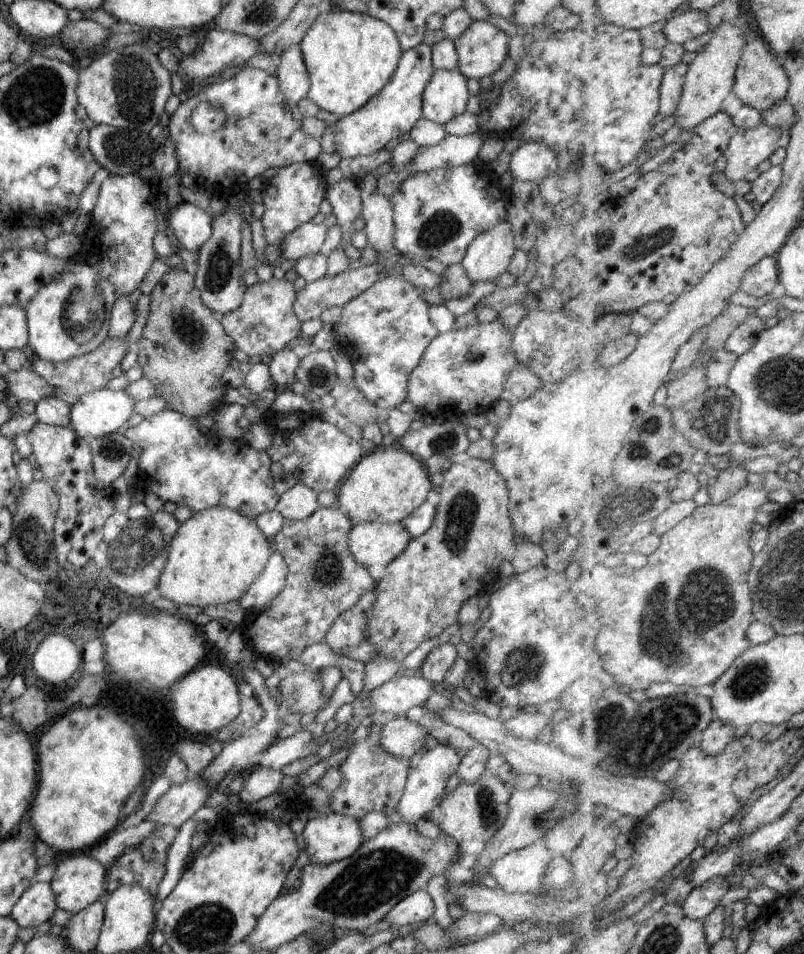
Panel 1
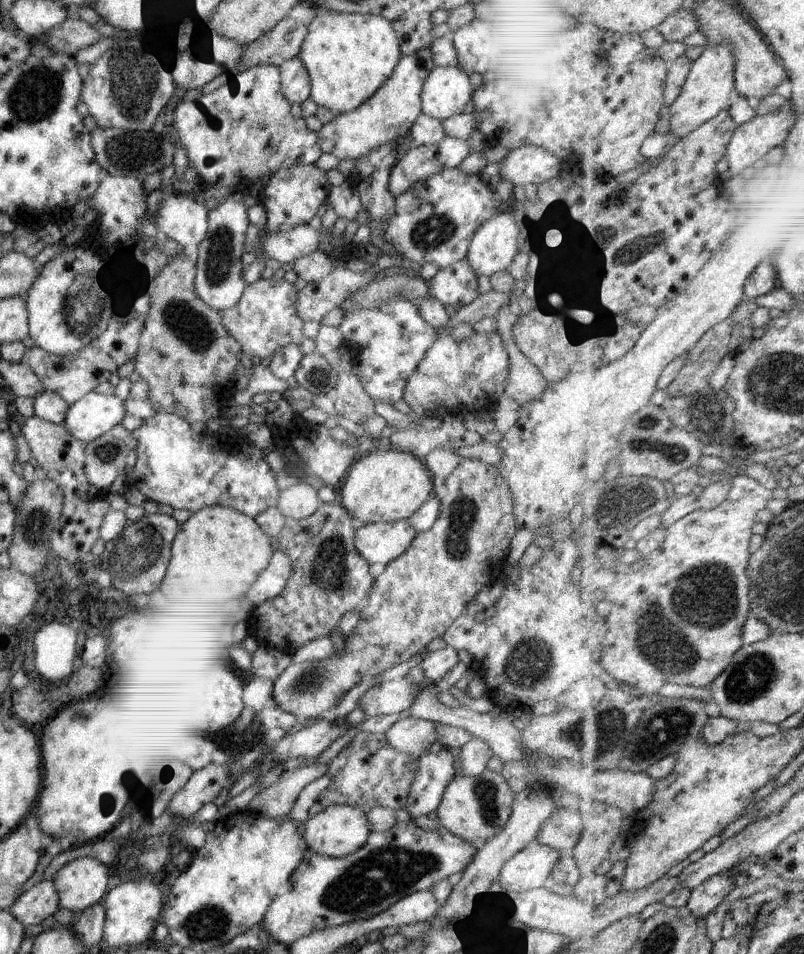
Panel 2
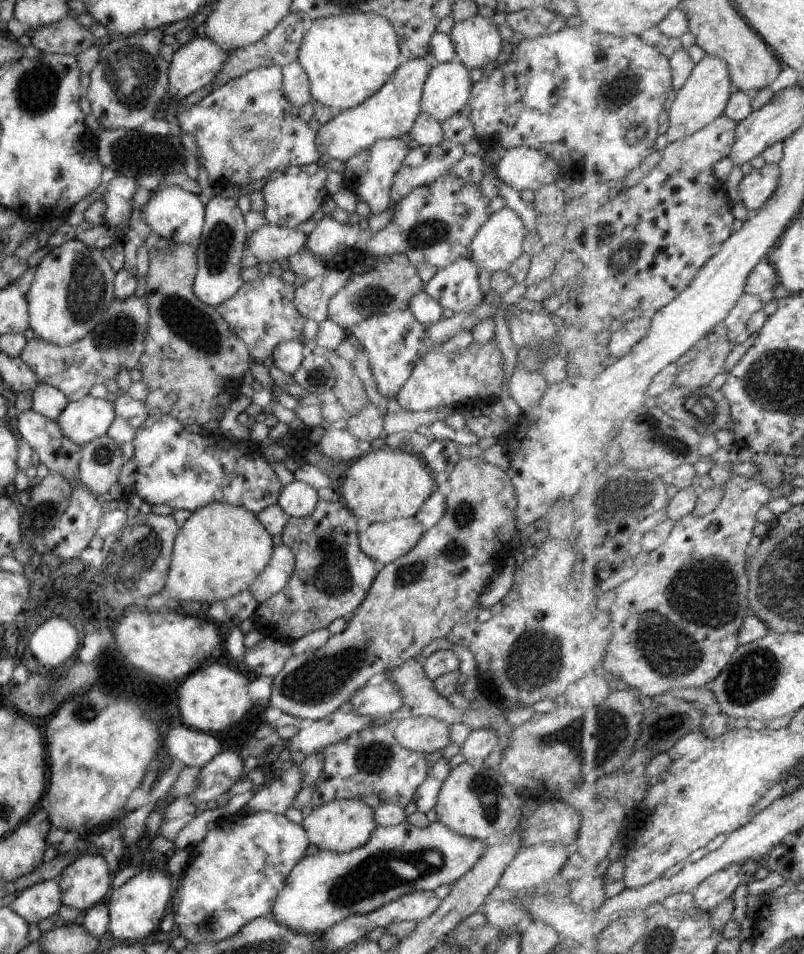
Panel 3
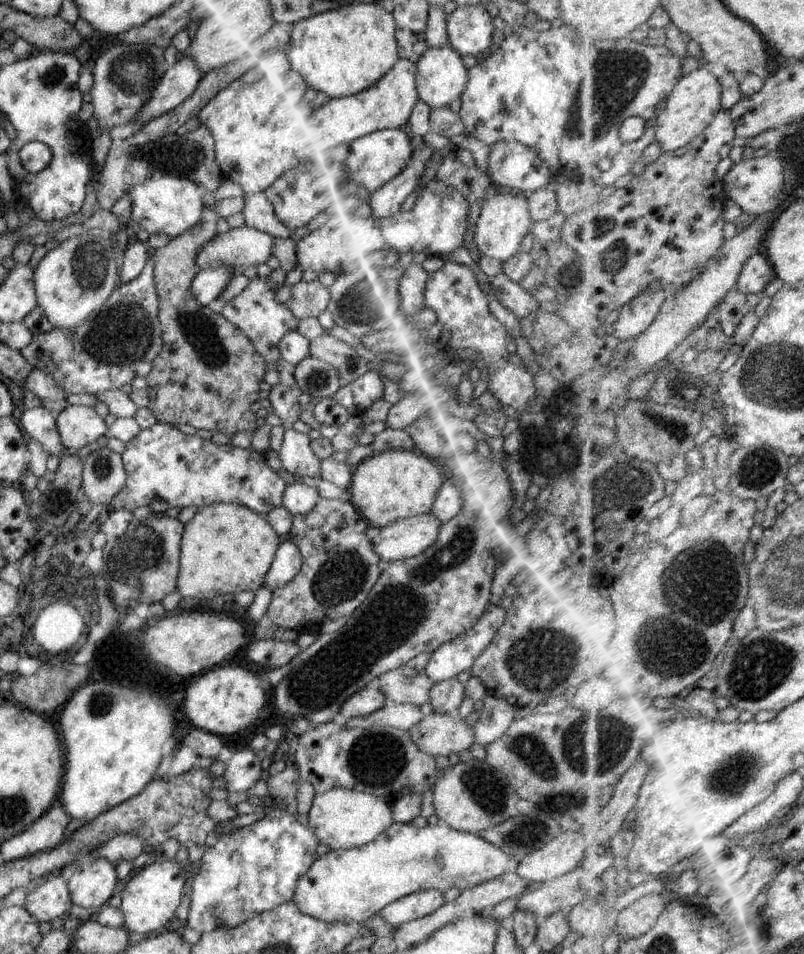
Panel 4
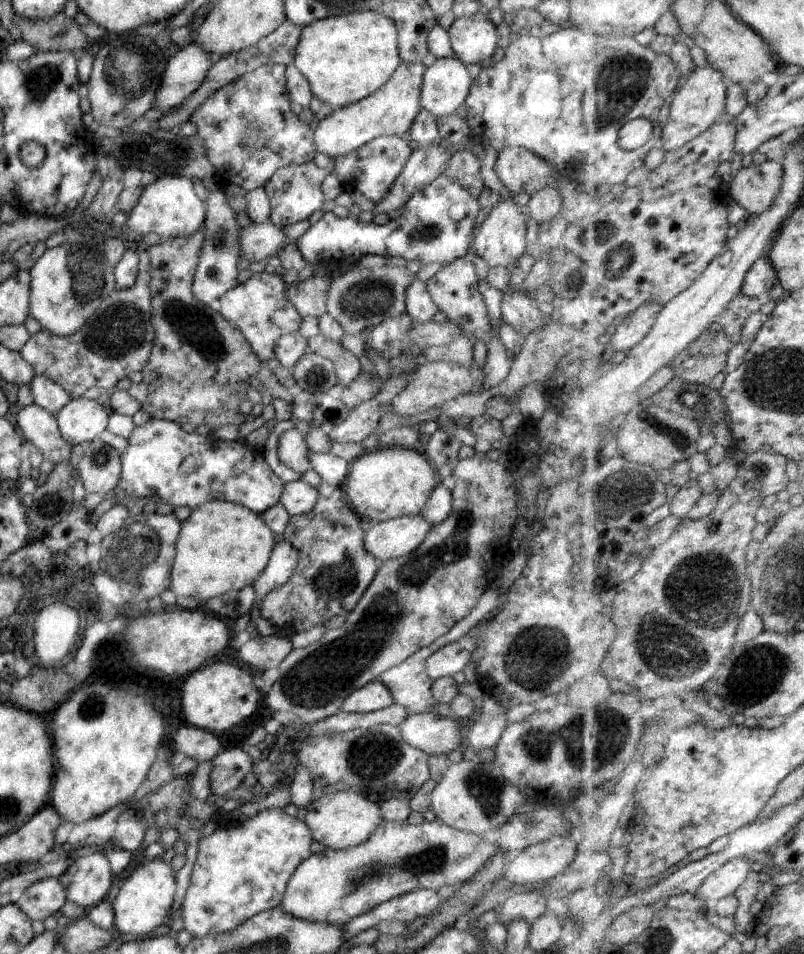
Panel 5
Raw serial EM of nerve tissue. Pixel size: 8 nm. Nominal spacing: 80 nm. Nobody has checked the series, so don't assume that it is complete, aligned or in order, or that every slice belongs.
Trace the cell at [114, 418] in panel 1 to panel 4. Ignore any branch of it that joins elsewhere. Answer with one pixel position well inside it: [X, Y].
[78, 427]

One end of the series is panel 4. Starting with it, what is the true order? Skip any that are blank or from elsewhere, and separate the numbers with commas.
4, 5, 3, 2, 1

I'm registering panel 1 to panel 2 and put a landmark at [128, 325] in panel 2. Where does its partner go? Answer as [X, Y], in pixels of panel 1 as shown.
[128, 325]

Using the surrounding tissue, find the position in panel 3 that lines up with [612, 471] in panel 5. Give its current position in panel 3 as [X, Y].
[612, 471]

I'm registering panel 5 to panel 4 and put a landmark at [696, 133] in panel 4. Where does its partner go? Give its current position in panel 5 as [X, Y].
[698, 137]

